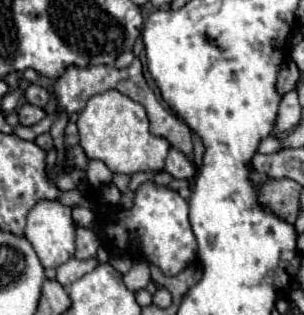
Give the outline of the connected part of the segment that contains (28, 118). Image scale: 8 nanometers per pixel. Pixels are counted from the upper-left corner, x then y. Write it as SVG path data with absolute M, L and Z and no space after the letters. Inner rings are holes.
M23 104L21 110L19 110L19 122L23 126L33 126L37 122L41 122L45 118L45 110L39 108L39 106L33 106L33 104Z

